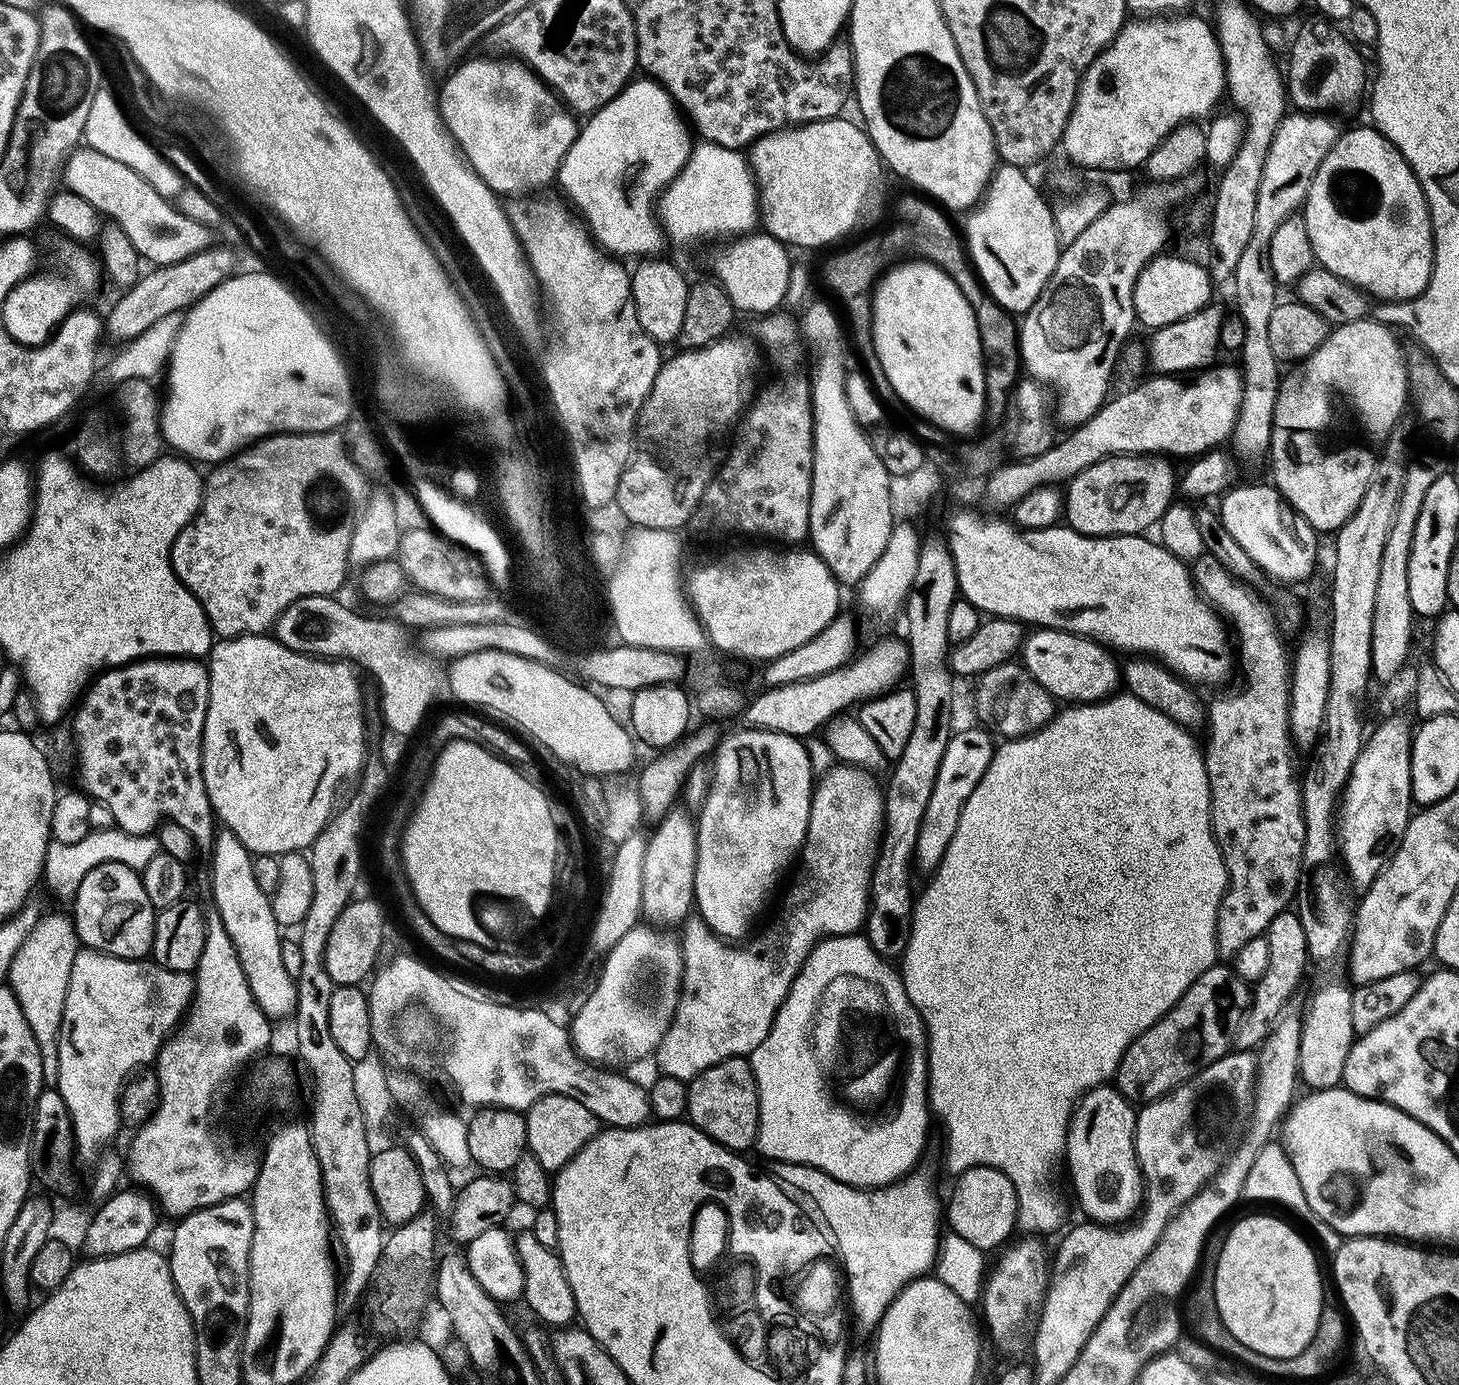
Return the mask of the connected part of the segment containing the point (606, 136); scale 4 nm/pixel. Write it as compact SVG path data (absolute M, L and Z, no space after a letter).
M654 78L639 79L625 84L612 100L579 125L558 173L563 199L578 213L584 227L592 233L593 240L616 258L652 258L663 253L660 251L664 248L666 236L657 219L657 201L668 184L683 170L694 145L693 133L670 93Z

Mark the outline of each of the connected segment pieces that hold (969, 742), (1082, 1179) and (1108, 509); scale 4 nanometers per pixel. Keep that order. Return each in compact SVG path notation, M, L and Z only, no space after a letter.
M983 727L964 728L953 731L942 757L941 766L934 781L930 802L922 817L921 828L917 834L915 863L924 868L935 870L940 867L942 858L946 854L946 846L950 846L950 838L954 838L954 830L958 830L958 818L962 818L962 806L966 806L966 798L974 794L974 786L982 782L982 774L992 761L994 751L994 736L991 731Z
M1097 1086L1091 1092L1084 1093L1072 1113L1068 1126L1066 1164L1068 1160L1076 1196L1089 1221L1127 1221L1141 1203L1142 1173L1136 1156L1137 1109L1132 1108L1132 1104L1133 1101L1119 1088Z
M1129 454L1127 456L1113 456L1108 457L1105 460L1100 460L1095 463L1094 466L1088 467L1086 470L1078 473L1072 481L1069 481L1067 485L1068 492L1066 490L1064 496L1064 516L1067 525L1076 532L1082 533L1084 536L1114 536L1114 535L1139 535L1145 533L1152 525L1157 525L1164 513L1168 511L1168 507L1173 503L1176 494L1176 473L1174 474L1173 468L1170 466L1171 461L1158 454Z

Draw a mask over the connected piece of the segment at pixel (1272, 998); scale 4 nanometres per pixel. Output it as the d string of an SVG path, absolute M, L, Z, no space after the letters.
M1285 910L1270 922L1266 933L1268 940L1268 965L1260 980L1260 997L1251 1001L1244 1023L1239 1024L1234 1033L1234 1044L1240 1050L1256 1050L1267 1039L1269 1032L1281 1019L1280 1007L1292 996L1296 983L1304 976L1304 966L1310 957L1306 946L1306 932L1302 930L1299 911Z

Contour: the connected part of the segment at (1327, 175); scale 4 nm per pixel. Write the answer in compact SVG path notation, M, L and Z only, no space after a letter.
M1375 127L1352 128L1343 133L1336 145L1326 154L1322 166L1318 166L1318 174L1314 174L1314 182L1310 186L1308 196L1304 199L1302 215L1306 222L1306 230L1310 234L1312 249L1316 255L1315 263L1319 267L1338 274L1338 278L1348 280L1355 288L1360 288L1369 297L1377 296L1380 302L1403 302L1412 300L1415 296L1421 296L1426 286L1432 280L1432 216L1428 212L1428 199L1424 196L1422 186L1418 178L1412 173L1412 167L1408 165L1408 159L1395 148L1390 141L1376 131Z

